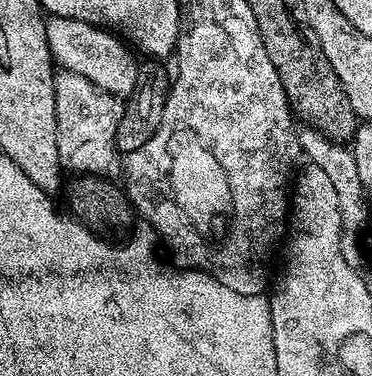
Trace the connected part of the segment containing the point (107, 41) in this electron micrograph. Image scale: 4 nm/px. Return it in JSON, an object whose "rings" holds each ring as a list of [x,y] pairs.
{"rings":[[[50,16],[47,19],[46,33],[50,53],[59,69],[80,74],[88,78],[88,82],[119,98],[129,98],[134,92],[134,87],[138,85],[140,64],[139,61],[134,61],[135,53],[115,33],[96,24],[59,16]]]}

